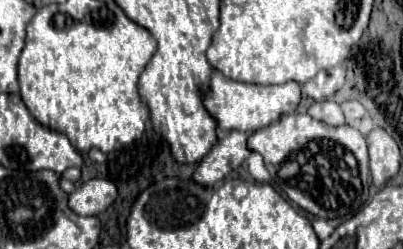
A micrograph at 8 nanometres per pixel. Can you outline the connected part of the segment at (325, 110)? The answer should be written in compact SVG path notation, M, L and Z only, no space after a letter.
M332 100L312 102L310 108L308 108L308 114L310 114L312 118L316 118L316 120L322 120L324 124L330 124L330 126L340 126L340 124L346 122L340 104L332 102Z

